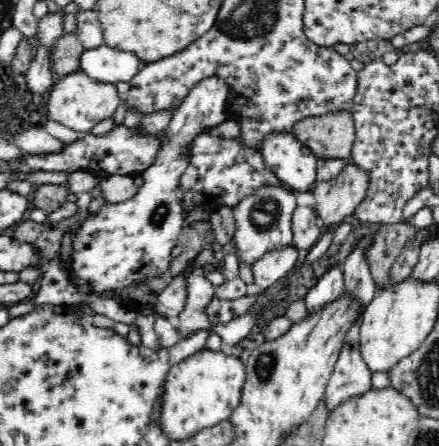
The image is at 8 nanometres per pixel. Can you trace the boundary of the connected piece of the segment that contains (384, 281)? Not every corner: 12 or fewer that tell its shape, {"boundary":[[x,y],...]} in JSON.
{"boundary":[[405,221],[372,229],[366,251],[378,291],[391,285],[392,265],[415,229]]}

